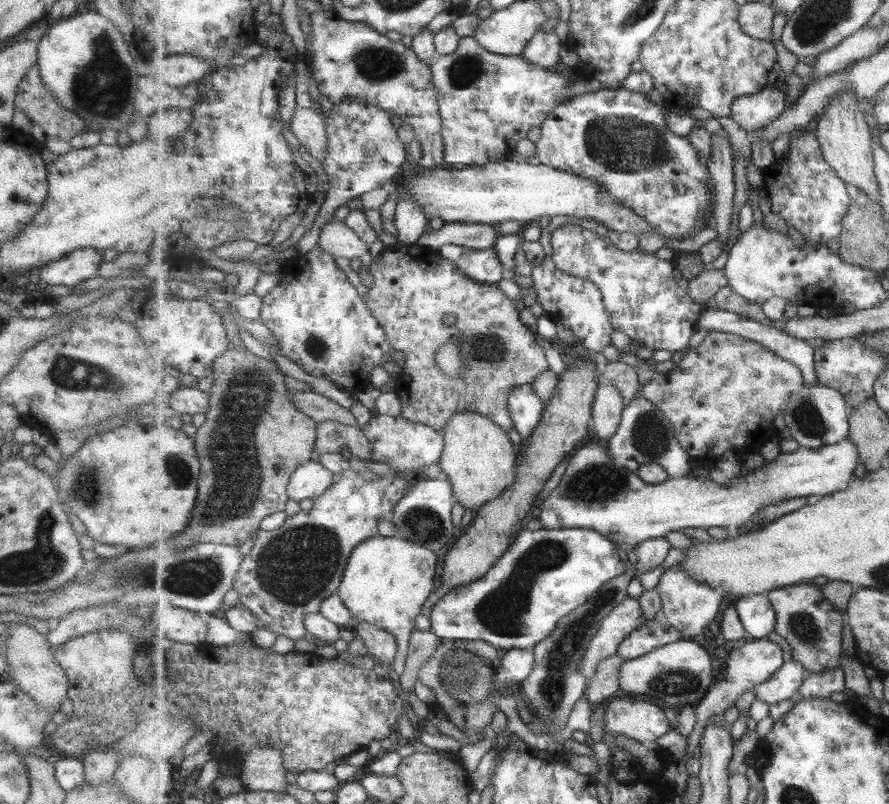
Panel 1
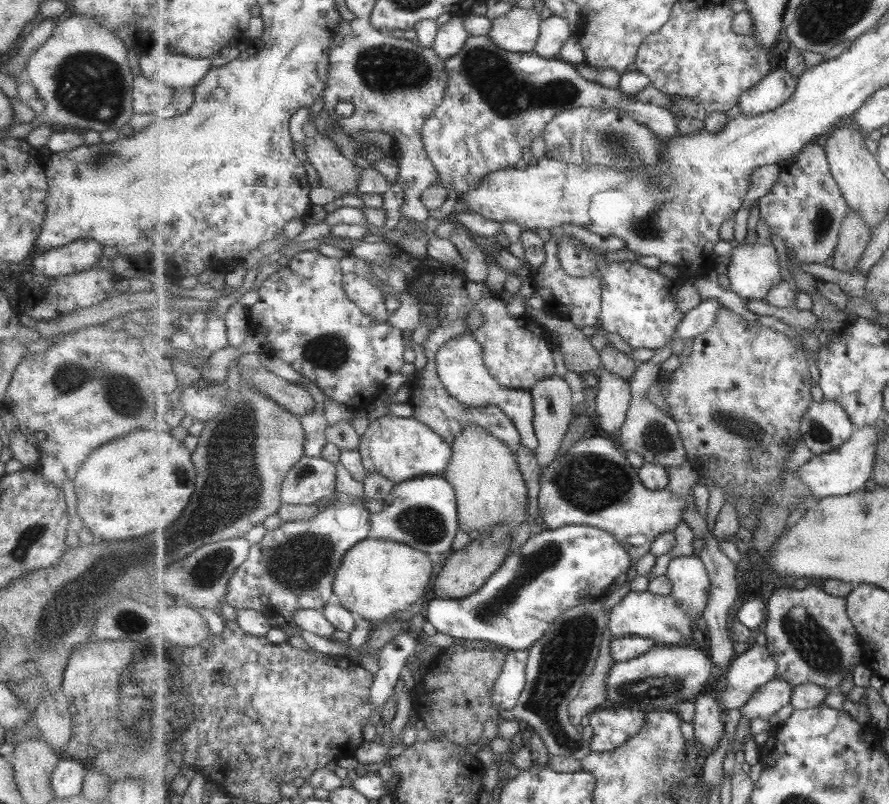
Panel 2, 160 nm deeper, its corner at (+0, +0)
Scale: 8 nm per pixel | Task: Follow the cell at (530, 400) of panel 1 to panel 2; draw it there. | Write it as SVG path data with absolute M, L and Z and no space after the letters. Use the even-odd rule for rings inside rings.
M466 332L461 336L455 337L447 344L442 346L438 354L438 371L439 376L442 378L446 389L457 401L460 401L467 406L487 406L492 404L501 408L503 412L515 423L520 435L522 436L522 444L531 449L533 452L538 450L540 442L534 429L534 397L531 395L530 390L527 389L510 389L503 386L488 370L484 361L484 350L482 344L474 337L471 332Z

